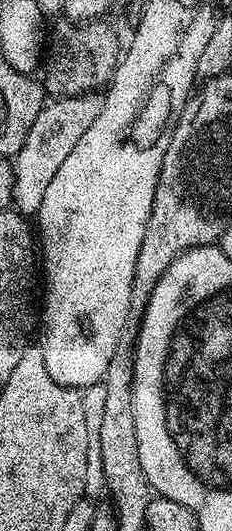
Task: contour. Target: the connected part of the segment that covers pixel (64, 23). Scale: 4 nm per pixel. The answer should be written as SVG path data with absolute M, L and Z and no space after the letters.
M59 17L54 23L55 28L52 31L50 28L45 58L41 63L44 92L55 99L68 99L106 88L121 58L118 33L107 21L89 21L84 25L76 25L66 17Z

